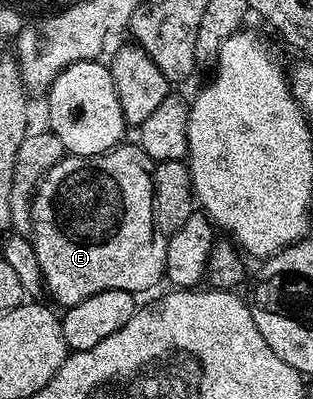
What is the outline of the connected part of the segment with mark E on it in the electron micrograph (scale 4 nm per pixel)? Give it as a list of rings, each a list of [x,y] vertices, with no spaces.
[[[123,141],[110,151],[105,151],[99,155],[72,155],[67,154],[56,166],[47,173],[40,181],[38,192],[34,194],[34,204],[32,209],[32,229],[30,235],[36,249],[36,261],[40,261],[40,273],[44,284],[45,294],[51,295],[55,299],[53,302],[59,308],[65,309],[84,301],[84,297],[92,297],[92,293],[104,293],[104,289],[124,289],[141,293],[149,287],[154,287],[158,282],[163,282],[166,273],[166,240],[154,225],[154,160],[144,153],[144,149],[133,142]]]

